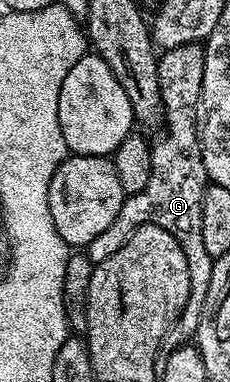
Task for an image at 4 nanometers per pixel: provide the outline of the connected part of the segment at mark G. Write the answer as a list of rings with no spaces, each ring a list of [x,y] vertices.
[[[199,42],[182,44],[178,48],[165,50],[158,58],[158,84],[160,85],[160,105],[162,107],[162,131],[164,135],[152,142],[150,152],[150,180],[142,192],[127,195],[110,228],[98,236],[86,248],[89,258],[99,260],[114,256],[122,244],[140,226],[149,222],[155,226],[166,228],[178,244],[182,244],[182,252],[186,252],[186,264],[190,268],[190,296],[186,300],[186,308],[178,316],[175,329],[180,330],[179,341],[184,344],[191,343],[198,332],[198,324],[202,320],[202,304],[206,304],[206,292],[210,288],[210,276],[212,275],[213,258],[210,252],[206,252],[206,243],[202,241],[202,200],[208,191],[209,180],[206,172],[206,164],[202,160],[202,148],[200,147],[200,127],[198,125],[198,107],[202,96],[202,68],[204,67],[204,48]]]

